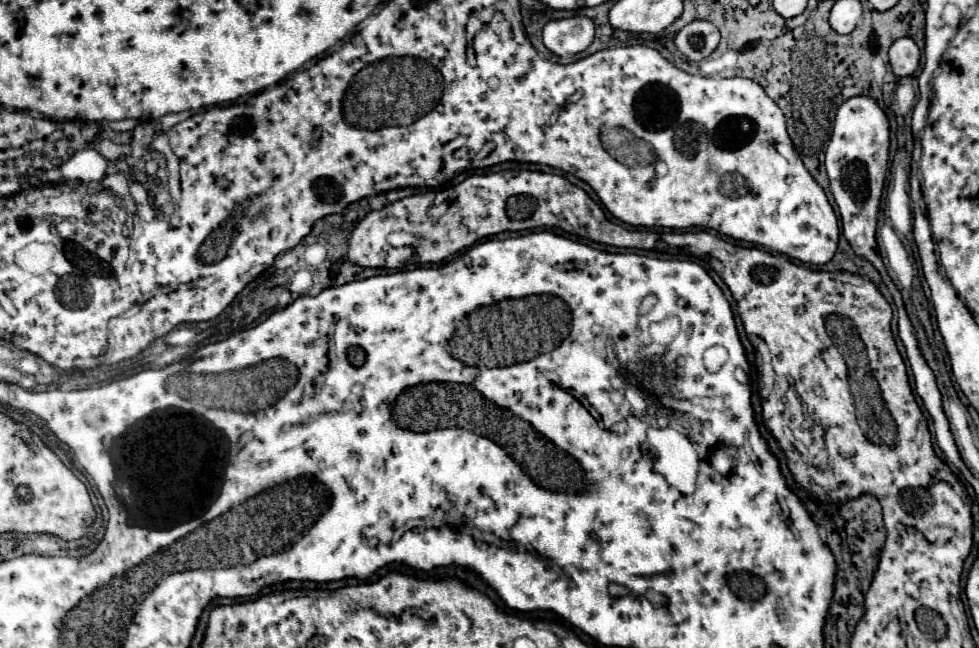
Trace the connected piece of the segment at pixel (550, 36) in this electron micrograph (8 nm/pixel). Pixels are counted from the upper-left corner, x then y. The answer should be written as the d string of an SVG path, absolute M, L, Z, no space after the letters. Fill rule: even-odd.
M568 17L548 21L544 25L544 45L560 55L576 55L590 47L594 41L594 23L588 17Z

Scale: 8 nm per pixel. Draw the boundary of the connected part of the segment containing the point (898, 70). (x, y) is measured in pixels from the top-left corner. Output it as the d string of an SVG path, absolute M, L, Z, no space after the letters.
M902 37L892 43L890 47L890 65L894 75L908 77L912 75L920 65L920 49L910 37Z

